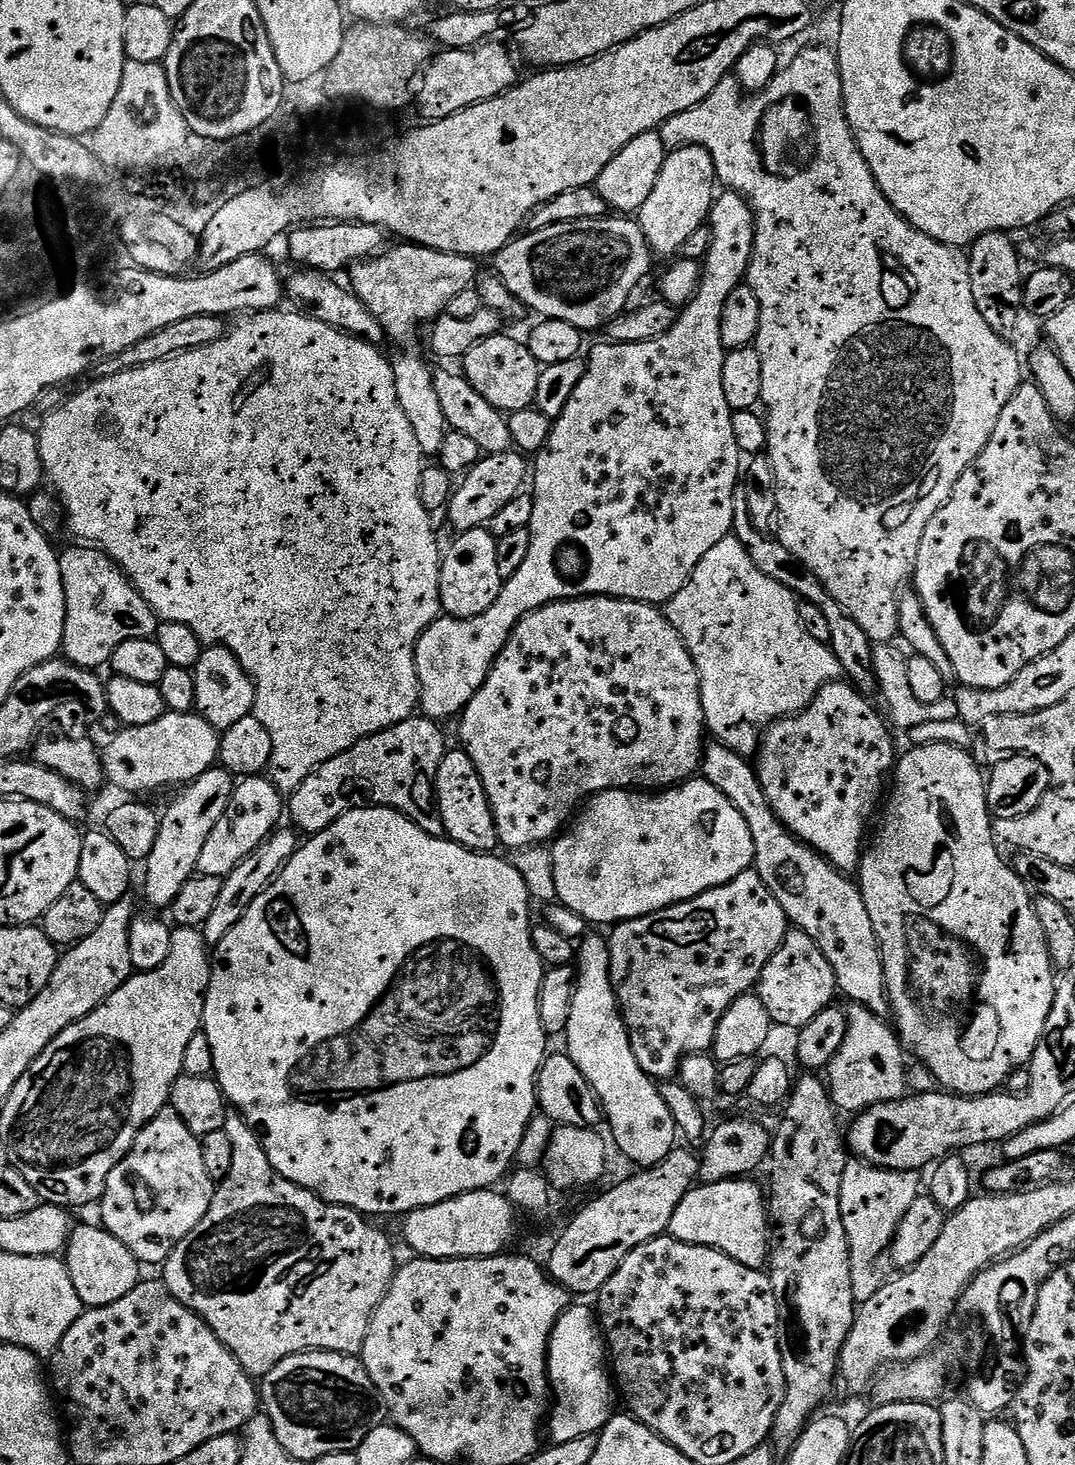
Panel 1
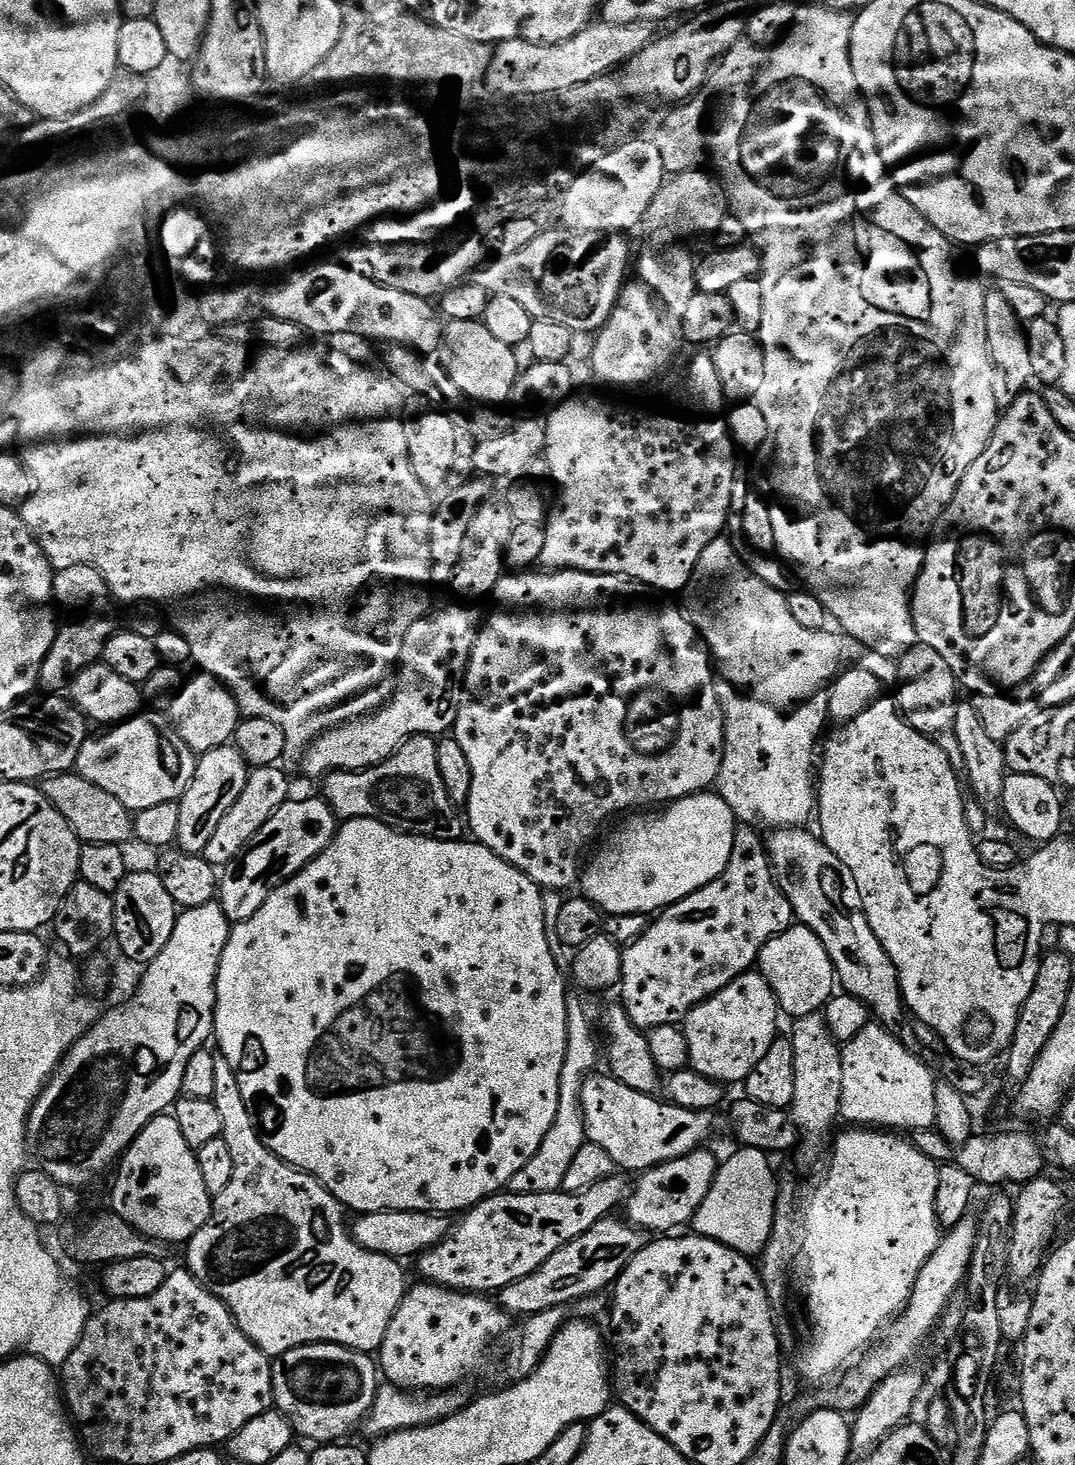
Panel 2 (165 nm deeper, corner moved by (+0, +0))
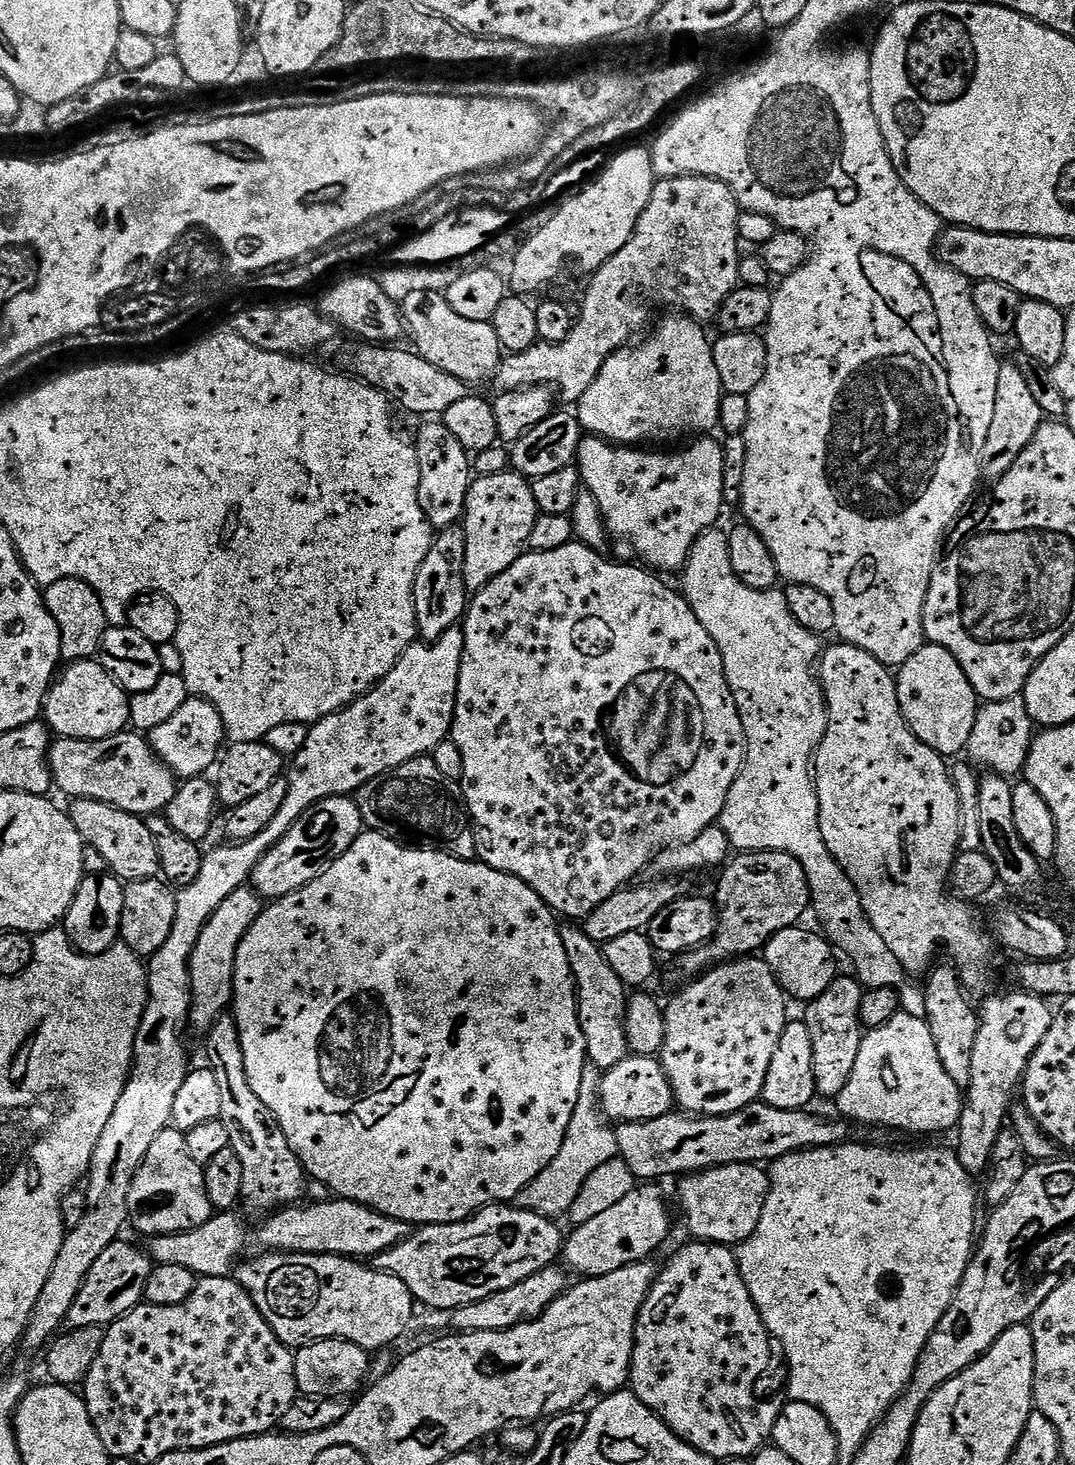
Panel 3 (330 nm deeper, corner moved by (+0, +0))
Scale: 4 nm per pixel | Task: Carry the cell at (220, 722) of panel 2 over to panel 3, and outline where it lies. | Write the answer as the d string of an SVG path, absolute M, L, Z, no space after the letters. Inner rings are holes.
M189 698L167 722L150 733L150 743L156 757L181 781L204 776L207 768L217 763L226 744L224 723L218 710L208 700Z

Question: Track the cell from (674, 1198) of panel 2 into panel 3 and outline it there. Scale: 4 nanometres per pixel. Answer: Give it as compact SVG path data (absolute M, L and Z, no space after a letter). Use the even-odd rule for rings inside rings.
M638 1186L610 1210L590 1218L590 1222L575 1225L571 1229L573 1232L569 1231L564 1241L563 1263L573 1273L581 1272L579 1275L587 1278L610 1274L614 1270L622 1270L622 1266L647 1261L651 1252L659 1250L660 1243L667 1238L672 1228L668 1204L656 1188L659 1187Z

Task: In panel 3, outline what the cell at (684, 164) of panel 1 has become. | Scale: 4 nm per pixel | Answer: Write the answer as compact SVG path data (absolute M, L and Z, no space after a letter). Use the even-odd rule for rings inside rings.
M668 314L665 316L668 317L666 317L660 325L657 323L635 346L622 348L610 358L606 358L606 362L602 366L598 378L594 378L590 390L586 390L586 394L582 394L582 398L574 408L574 415L580 420L580 427L585 433L598 436L601 440L611 440L612 443L621 446L640 446L645 443L643 440L648 440L651 436L676 436L679 432L708 434L711 433L708 431L710 431L712 427L715 429L717 425L719 425L719 406L722 397L722 389L720 386L720 379L718 378L718 366L714 366L714 354L712 353L713 341L711 339L707 340L707 338L704 337L704 332L700 329L703 327L701 327L697 321L693 320L692 317L683 314Z

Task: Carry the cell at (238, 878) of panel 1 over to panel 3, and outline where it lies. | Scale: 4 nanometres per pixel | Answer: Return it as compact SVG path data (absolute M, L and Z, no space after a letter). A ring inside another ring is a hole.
M331 796L318 801L292 823L292 828L254 866L251 887L265 901L281 900L283 896L294 894L302 886L314 882L365 831L364 819L352 796Z

